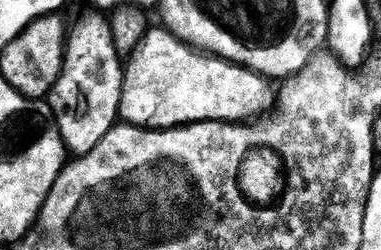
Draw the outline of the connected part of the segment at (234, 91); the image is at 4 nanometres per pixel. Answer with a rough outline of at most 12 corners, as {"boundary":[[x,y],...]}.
{"boundary":[[152,27],[123,69],[119,115],[162,130],[251,122],[259,73]]}

